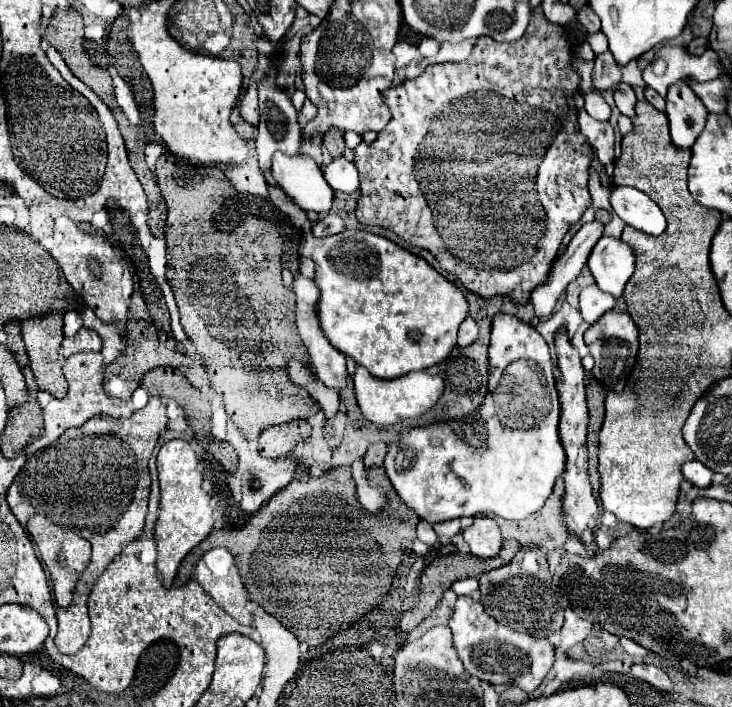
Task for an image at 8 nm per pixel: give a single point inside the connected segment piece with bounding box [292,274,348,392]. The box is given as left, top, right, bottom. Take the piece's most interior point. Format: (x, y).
(330, 364)

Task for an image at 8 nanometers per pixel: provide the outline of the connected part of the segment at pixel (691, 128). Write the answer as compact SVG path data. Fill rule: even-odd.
M676 82L666 94L666 116L670 138L676 148L692 148L704 130L708 110L686 82Z

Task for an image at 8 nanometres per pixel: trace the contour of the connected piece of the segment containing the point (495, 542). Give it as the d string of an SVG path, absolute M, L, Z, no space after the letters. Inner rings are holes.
M476 516L474 524L462 532L464 542L468 544L470 552L480 558L492 558L502 548L500 528L492 518Z

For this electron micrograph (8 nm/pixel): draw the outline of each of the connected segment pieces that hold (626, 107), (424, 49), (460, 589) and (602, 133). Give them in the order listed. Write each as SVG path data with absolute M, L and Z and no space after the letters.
M620 84L616 90L614 90L614 102L618 106L618 110L628 116L628 118L634 118L634 106L636 106L636 96L634 96L634 90L628 86L628 84Z
M424 38L424 40L420 42L420 54L426 56L426 58L436 56L438 50L440 50L440 42L436 42L436 40L432 40L432 38Z
M464 578L464 580L458 580L452 584L452 590L458 594L458 596L470 596L472 592L478 590L478 580L476 578Z
M581 109L578 110L578 128L602 164L614 160L615 132L609 122L594 120Z

